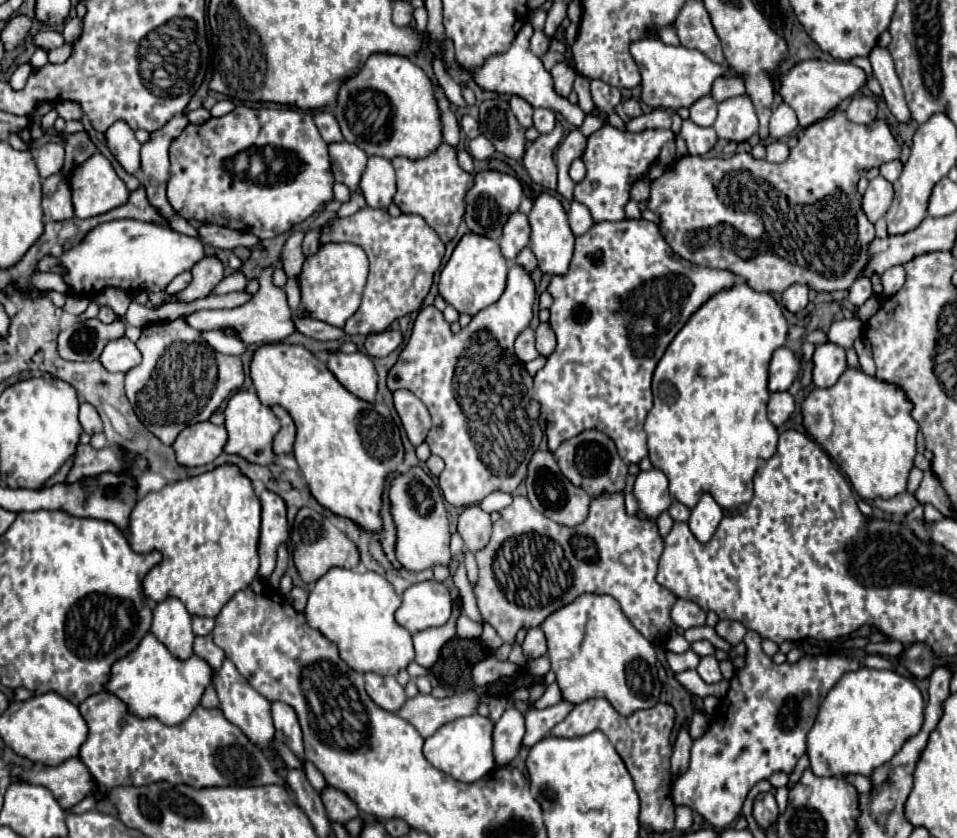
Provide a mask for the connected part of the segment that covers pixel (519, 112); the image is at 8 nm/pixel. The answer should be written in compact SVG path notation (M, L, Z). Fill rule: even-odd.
M512 96L512 98L510 98L510 108L512 108L514 116L518 118L518 122L520 122L524 128L532 126L532 112L534 112L534 108L532 108L524 98Z

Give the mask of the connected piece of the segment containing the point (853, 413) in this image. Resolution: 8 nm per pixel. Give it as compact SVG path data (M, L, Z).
M858 368L844 370L840 380L832 388L824 390L812 390L804 404L802 404L802 416L804 416L804 428L814 438L814 442L830 454L830 458L844 470L844 474L850 478L854 490L862 498L892 498L906 490L908 472L914 464L916 456L916 434L918 434L918 422L912 418L914 404L908 400L906 392L898 384L890 384L886 380L880 380L876 376L866 376Z

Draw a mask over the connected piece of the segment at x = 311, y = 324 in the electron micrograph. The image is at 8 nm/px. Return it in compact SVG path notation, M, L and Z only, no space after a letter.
M294 314L294 324L296 324L298 332L302 332L304 336L310 336L310 338L316 338L316 340L340 340L346 334L338 326L332 326L322 320L314 320L314 318L298 318L296 314Z

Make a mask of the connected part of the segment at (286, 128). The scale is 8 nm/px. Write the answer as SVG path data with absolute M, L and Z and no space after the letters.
M238 106L234 112L210 118L204 124L188 124L170 146L170 206L186 220L250 232L262 240L288 232L292 226L310 218L322 204L334 198L332 184L328 144L306 110Z

